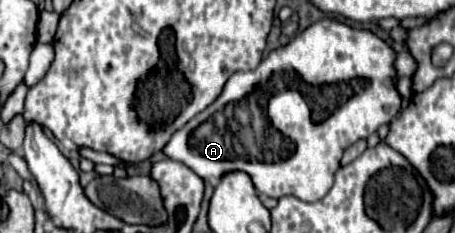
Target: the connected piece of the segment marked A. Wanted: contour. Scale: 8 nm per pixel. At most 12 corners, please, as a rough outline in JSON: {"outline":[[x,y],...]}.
{"outline":[[325,17],[163,153],[315,203],[399,113],[393,47]]}

